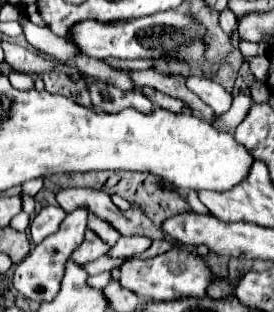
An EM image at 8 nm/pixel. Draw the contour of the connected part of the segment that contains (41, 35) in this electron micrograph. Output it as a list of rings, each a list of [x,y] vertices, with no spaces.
[[[21,18],[19,24],[23,26],[23,34],[27,38],[27,42],[37,48],[39,52],[57,58],[57,60],[69,60],[77,54],[77,46],[73,42],[69,42],[67,38],[59,38],[53,32],[49,32],[47,28],[41,28],[37,24],[33,24],[29,18]]]

